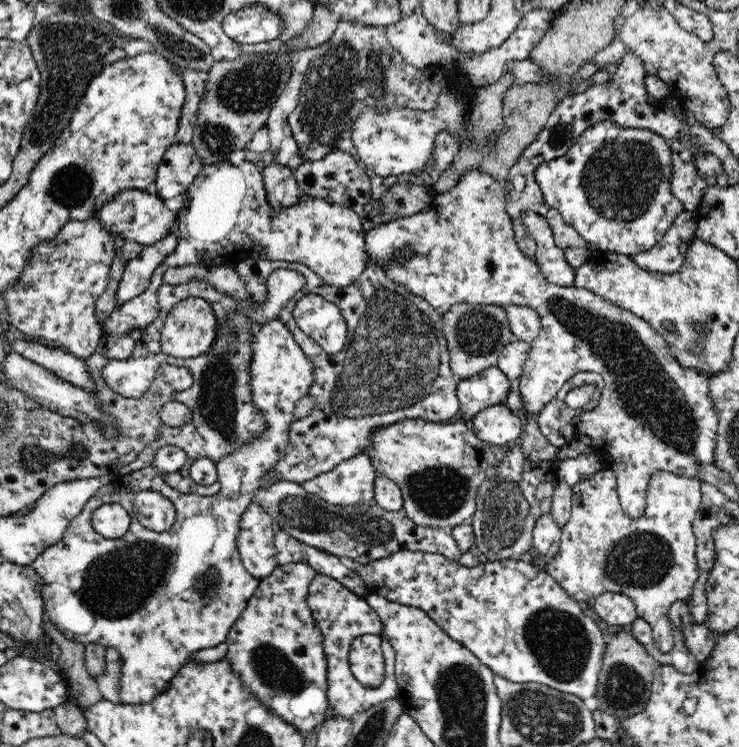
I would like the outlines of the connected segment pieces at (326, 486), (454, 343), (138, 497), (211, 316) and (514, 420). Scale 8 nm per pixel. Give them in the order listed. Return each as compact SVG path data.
M364 450L302 485L308 494L316 495L329 504L372 506L375 504L373 492L377 475L371 456Z
M459 303L442 315L449 364L453 374L460 380L480 375L486 368L496 367L504 347L514 340L504 307Z
M138 491L134 494L134 513L141 524L154 532L166 532L176 518L173 502L162 493Z
M188 297L178 302L168 313L160 335L161 349L172 357L194 358L209 351L216 335L217 320L212 305L200 298Z
M504 403L487 406L471 419L476 436L486 443L511 445L520 441L523 424Z

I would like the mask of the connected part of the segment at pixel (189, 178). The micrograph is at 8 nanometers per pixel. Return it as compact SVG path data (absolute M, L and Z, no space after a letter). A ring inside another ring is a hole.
M174 142L168 147L158 166L152 184L154 193L164 200L184 194L203 166L192 143Z

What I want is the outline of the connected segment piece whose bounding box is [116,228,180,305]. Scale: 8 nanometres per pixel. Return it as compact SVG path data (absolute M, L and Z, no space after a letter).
M176 228L167 236L151 246L143 246L141 254L126 264L122 278L116 292L116 301L125 304L148 289L148 284L154 272L164 263L164 260L175 251L178 246L178 232Z

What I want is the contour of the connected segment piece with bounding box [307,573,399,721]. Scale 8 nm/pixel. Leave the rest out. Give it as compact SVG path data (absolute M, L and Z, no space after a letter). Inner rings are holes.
M317 573L310 583L307 603L324 637L324 654L327 660L327 699L328 709L325 717L346 718L353 720L356 714L368 712L372 706L397 698L399 684L394 678L394 649L388 637L382 633L383 621L379 619L376 611L370 608L363 596L358 596L350 588L346 588L340 581L331 576ZM377 634L381 638L381 647L384 650L384 682L378 688L362 686L351 673L349 652L352 641L357 636Z

